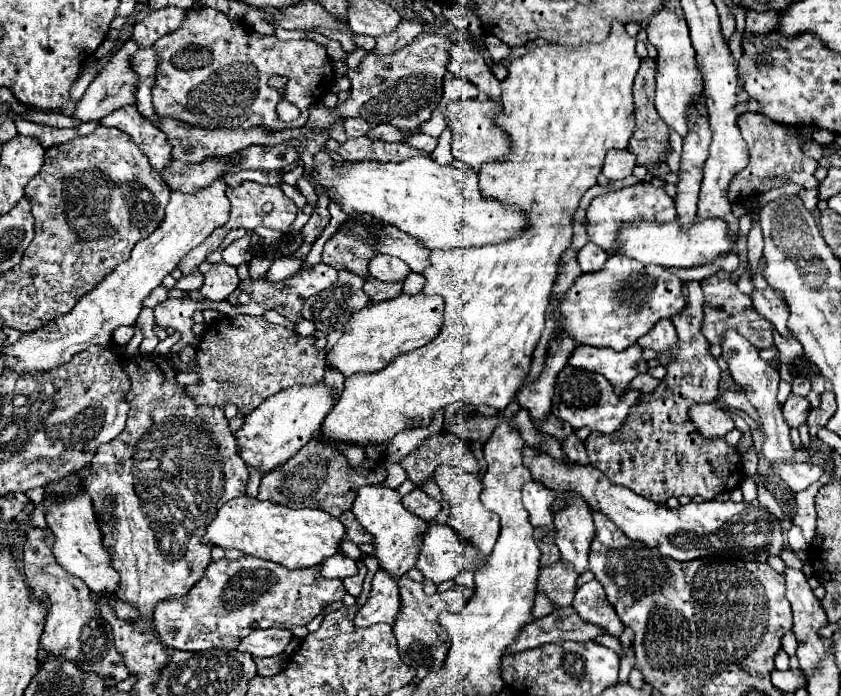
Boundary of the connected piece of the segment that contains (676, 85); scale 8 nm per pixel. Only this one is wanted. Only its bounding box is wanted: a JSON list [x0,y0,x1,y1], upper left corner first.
[648,1,702,135]

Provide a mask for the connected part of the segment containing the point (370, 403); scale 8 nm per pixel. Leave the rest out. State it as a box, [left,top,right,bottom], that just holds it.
[316,21,640,451]

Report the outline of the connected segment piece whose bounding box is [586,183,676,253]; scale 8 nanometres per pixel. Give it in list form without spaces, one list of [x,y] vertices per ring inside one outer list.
[[[636,183],[636,185],[622,187],[618,191],[610,191],[610,193],[604,193],[600,197],[592,199],[592,203],[588,207],[588,213],[586,213],[588,239],[592,243],[600,245],[602,249],[606,249],[608,253],[612,253],[614,241],[616,241],[616,231],[618,231],[622,221],[634,221],[634,219],[672,221],[674,217],[676,217],[674,199],[670,199],[664,189],[656,189],[650,183]]]

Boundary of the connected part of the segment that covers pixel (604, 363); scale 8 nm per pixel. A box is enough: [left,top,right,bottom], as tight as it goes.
[568,345,642,395]

